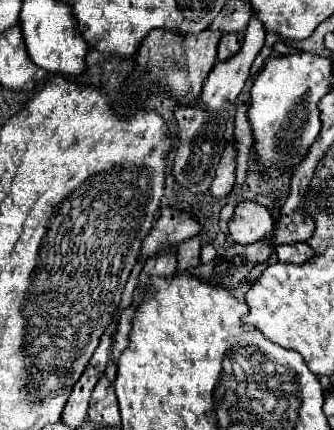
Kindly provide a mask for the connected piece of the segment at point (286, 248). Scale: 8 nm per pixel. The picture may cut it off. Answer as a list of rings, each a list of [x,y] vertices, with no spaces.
[[[294,243],[294,245],[278,245],[276,255],[278,255],[278,261],[282,263],[302,265],[314,257],[314,251],[310,249],[308,243]]]

